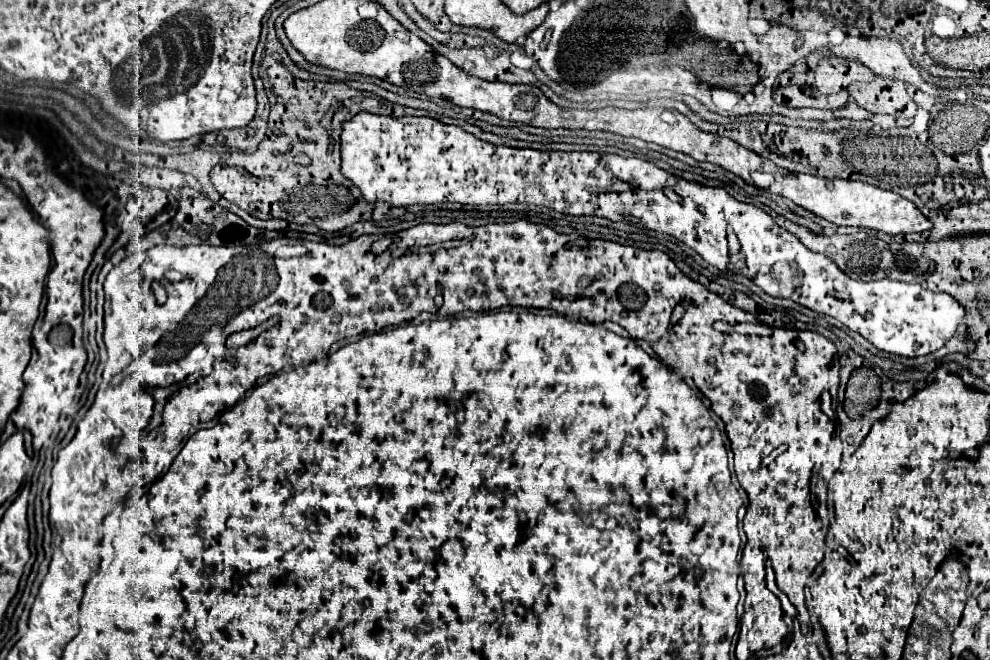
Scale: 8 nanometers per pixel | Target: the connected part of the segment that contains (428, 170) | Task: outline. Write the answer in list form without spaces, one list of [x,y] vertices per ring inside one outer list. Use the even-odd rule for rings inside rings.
[[[361,111],[357,113],[351,121],[345,121],[343,123],[343,129],[341,129],[341,173],[343,177],[347,177],[353,185],[359,187],[361,191],[361,197],[363,201],[367,203],[377,203],[377,201],[385,201],[393,207],[405,207],[405,205],[413,205],[413,203],[423,203],[423,205],[429,205],[429,203],[441,203],[441,201],[455,201],[455,203],[467,203],[467,205],[499,205],[499,203],[535,203],[535,205],[543,205],[543,207],[549,207],[549,209],[555,209],[559,213],[567,213],[567,215],[597,215],[597,217],[607,217],[611,221],[623,221],[625,217],[635,217],[637,221],[641,221],[641,225],[645,225],[647,229],[651,231],[657,231],[657,233],[667,233],[679,241],[683,241],[687,247],[695,249],[709,265],[725,271],[725,273],[735,273],[735,275],[743,275],[747,279],[751,279],[757,287],[761,287],[765,293],[773,295],[773,297],[783,297],[783,299],[791,299],[799,305],[805,305],[817,313],[823,313],[823,315],[831,315],[835,319],[839,319],[843,325],[847,325],[851,331],[863,335],[869,343],[873,343],[873,347],[881,349],[881,351],[887,351],[887,353],[895,353],[895,355],[903,355],[903,357],[919,357],[919,355],[927,355],[927,353],[933,353],[937,349],[943,347],[943,343],[955,333],[957,325],[961,323],[963,319],[963,307],[947,293],[933,293],[933,291],[927,291],[923,289],[921,285],[911,285],[911,283],[897,283],[897,281],[891,281],[891,279],[881,279],[881,281],[871,281],[871,283],[863,283],[863,281],[853,281],[851,277],[847,277],[829,257],[825,255],[819,255],[811,249],[807,249],[793,233],[781,229],[769,213],[765,213],[763,209],[755,207],[755,205],[749,205],[749,203],[739,203],[737,199],[733,199],[723,187],[709,187],[709,185],[701,185],[701,183],[695,183],[695,181],[687,181],[683,177],[677,177],[669,171],[663,171],[659,169],[657,165],[653,165],[651,161],[645,161],[645,159],[627,159],[627,157],[621,157],[621,155],[615,155],[615,153],[593,153],[593,151],[537,151],[537,149],[515,149],[515,147],[507,147],[507,145],[493,145],[493,143],[487,143],[487,141],[481,141],[477,139],[475,135],[463,131],[461,127],[457,125],[445,125],[437,119],[431,119],[431,117],[385,117],[385,115],[373,115],[369,111]],[[727,229],[731,229],[737,239],[739,239],[739,245],[741,245],[741,253],[739,257],[731,255],[729,251],[729,245],[727,245]],[[775,259],[791,259],[791,265],[795,267],[795,263],[799,263],[799,271],[771,271],[771,263],[775,263]],[[839,293],[847,293],[849,299],[841,299]]]

